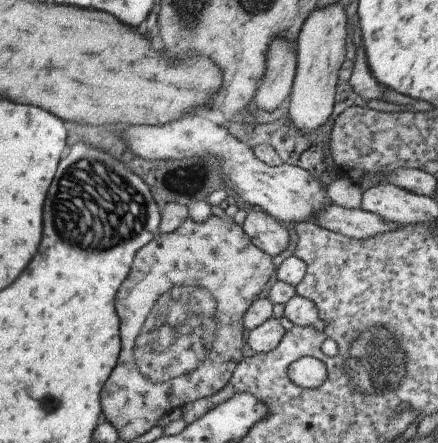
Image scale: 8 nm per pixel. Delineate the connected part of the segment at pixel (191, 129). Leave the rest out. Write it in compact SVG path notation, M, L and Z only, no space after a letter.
M188 116L166 126L136 126L136 134L132 136L130 132L126 138L130 140L128 146L134 150L134 154L148 160L212 155L221 164L223 178L220 180L224 186L234 189L244 201L252 206L260 206L264 212L282 222L295 225L312 223L355 239L368 239L404 228L361 208L347 209L332 204L320 180L314 178L310 172L292 165L269 166L261 162L243 136L233 136L202 116Z

